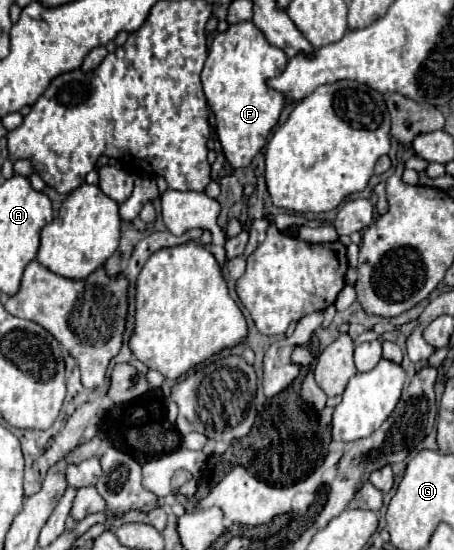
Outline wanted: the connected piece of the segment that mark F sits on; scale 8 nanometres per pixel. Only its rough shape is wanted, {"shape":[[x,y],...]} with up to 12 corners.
{"shape":[[253,21],[215,35],[201,81],[225,159],[251,165],[287,67]]}

